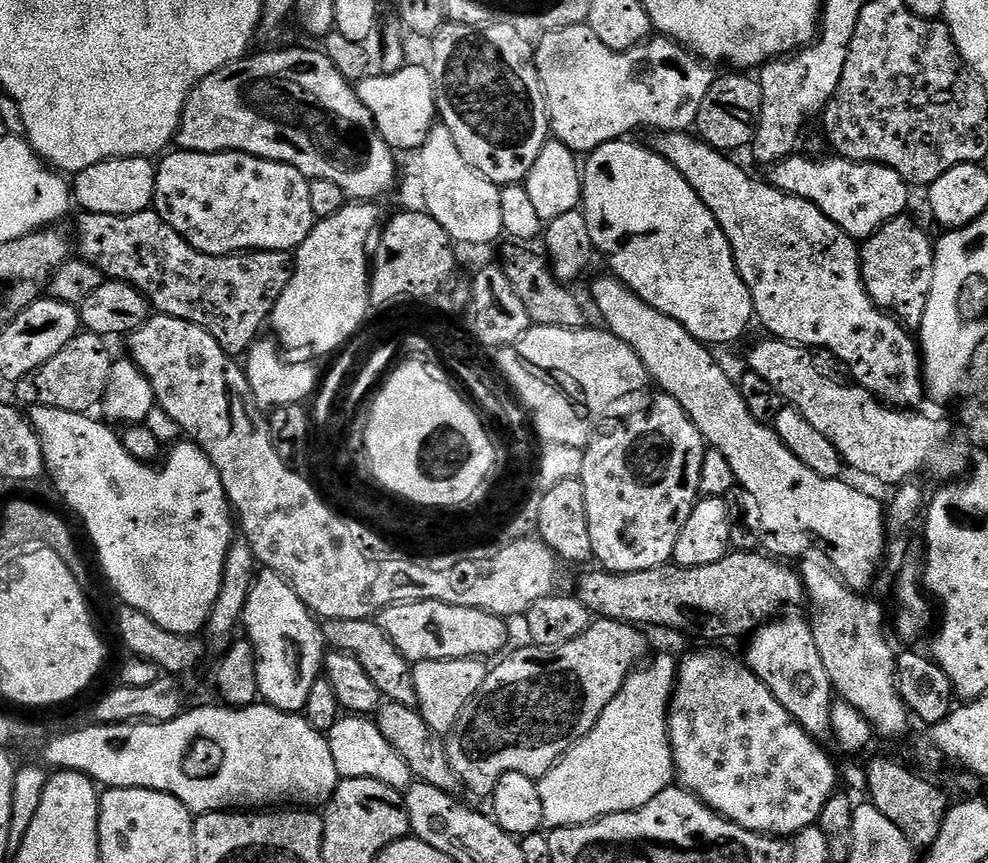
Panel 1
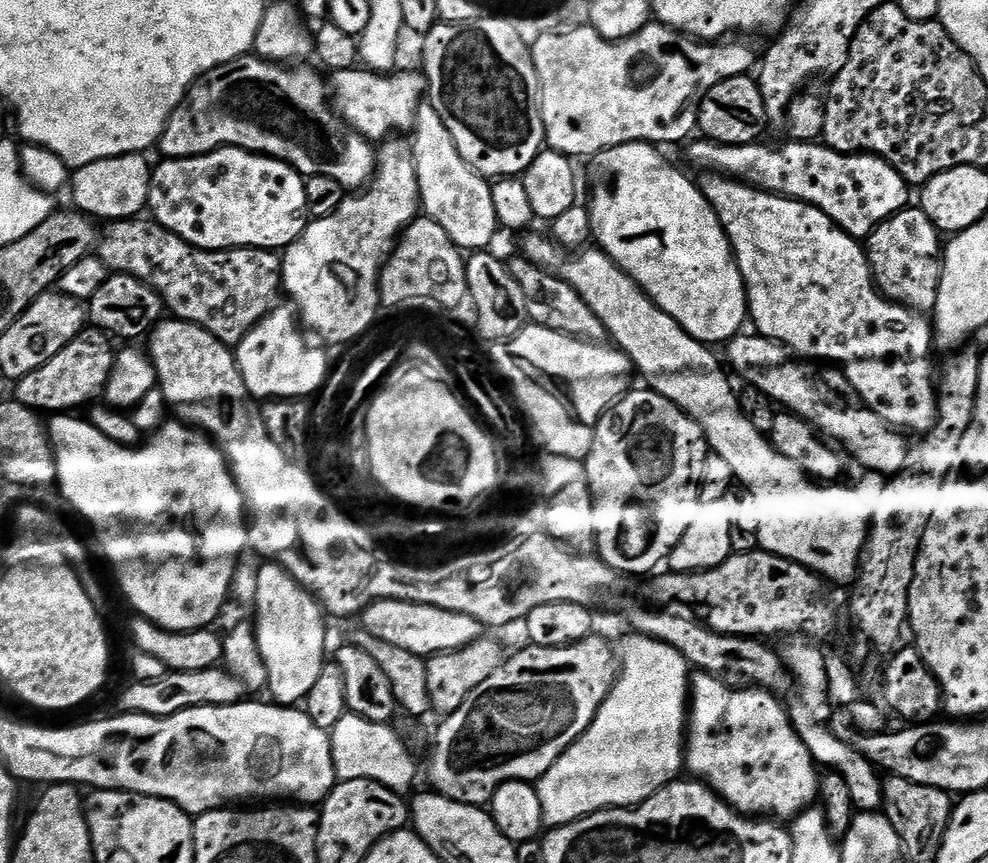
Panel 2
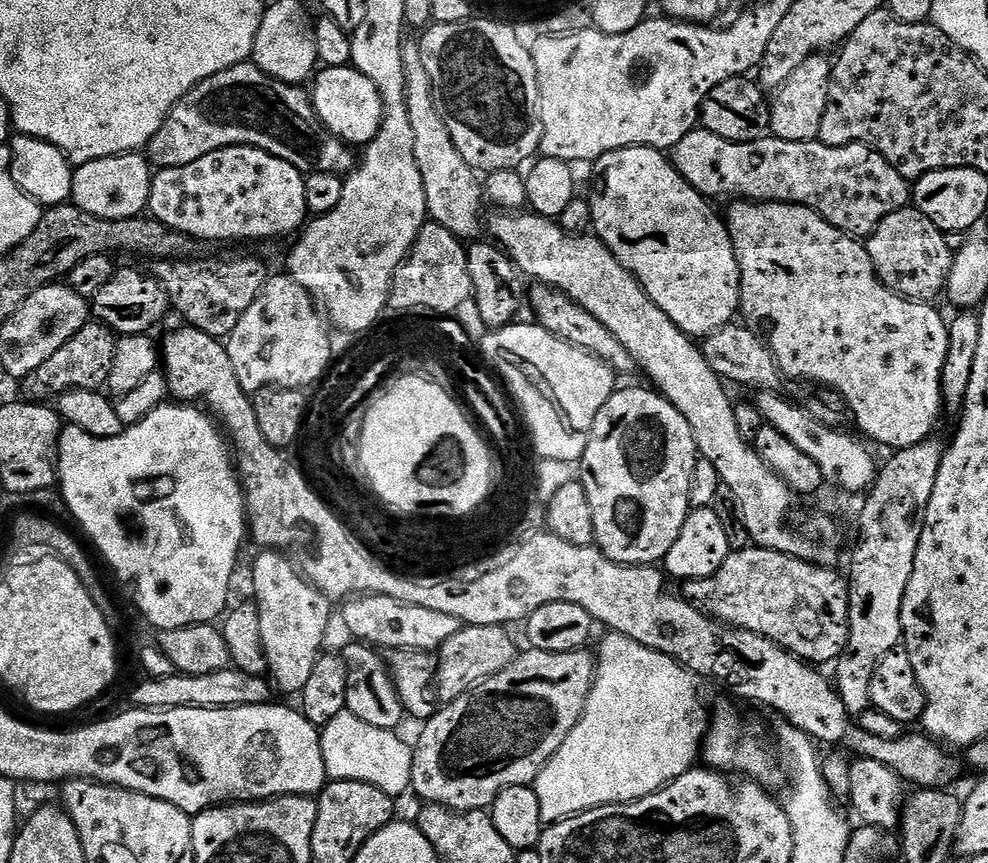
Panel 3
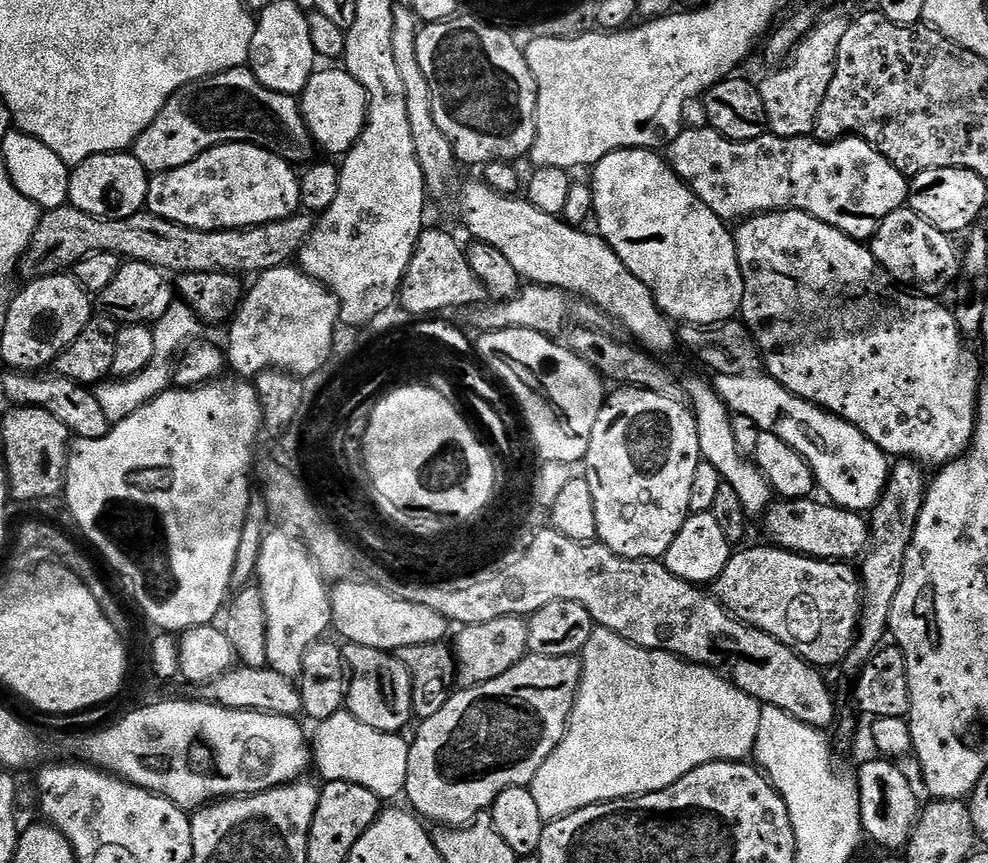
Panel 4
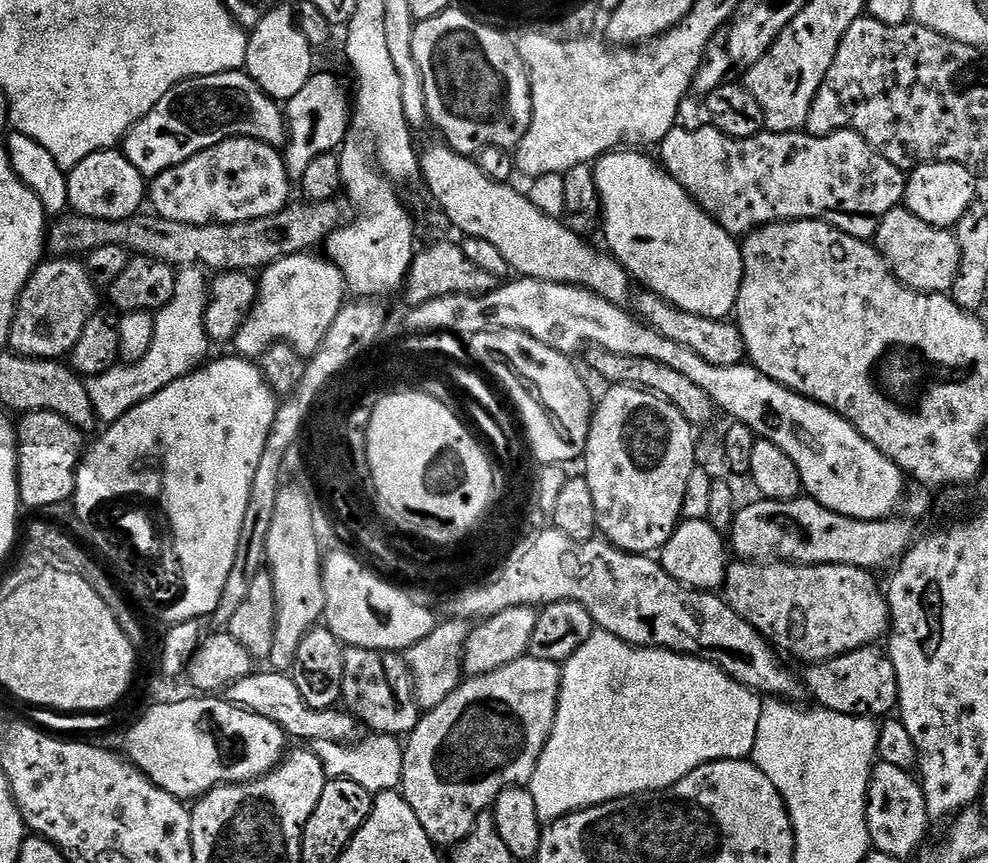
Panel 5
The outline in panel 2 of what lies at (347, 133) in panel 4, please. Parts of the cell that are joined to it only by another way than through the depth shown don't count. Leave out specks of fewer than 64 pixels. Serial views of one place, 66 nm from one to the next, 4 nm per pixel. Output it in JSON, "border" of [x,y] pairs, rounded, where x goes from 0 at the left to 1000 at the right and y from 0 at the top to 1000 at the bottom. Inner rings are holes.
{"border":[[[355,79],[335,85],[334,116],[339,129],[371,162],[388,165],[395,155],[413,155],[421,146],[421,130],[431,111],[431,94],[424,82],[404,83],[386,86]]]}

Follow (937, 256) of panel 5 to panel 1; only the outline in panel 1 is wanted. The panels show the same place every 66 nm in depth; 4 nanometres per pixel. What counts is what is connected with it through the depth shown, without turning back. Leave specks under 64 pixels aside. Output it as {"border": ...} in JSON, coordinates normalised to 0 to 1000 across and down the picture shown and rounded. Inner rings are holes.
{"border":[[[916,248],[897,257],[869,284],[870,322],[892,359],[907,367],[916,380],[927,382],[937,364],[937,350],[945,326],[947,290],[944,275],[939,275],[921,251]]]}

